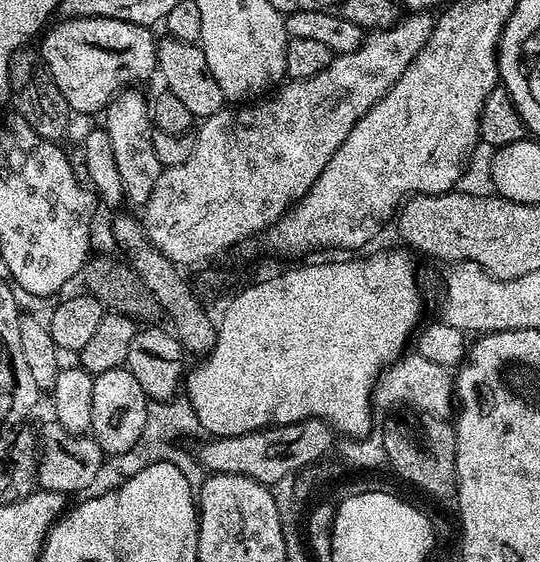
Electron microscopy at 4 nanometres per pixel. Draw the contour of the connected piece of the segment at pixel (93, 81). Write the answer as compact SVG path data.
M69 18L59 19L59 24L51 23L41 37L40 55L50 71L50 76L60 86L60 94L64 94L64 102L68 102L71 113L98 112L119 92L137 85L137 80L146 80L155 75L158 67L158 45L156 36L145 24L133 24L116 18Z

